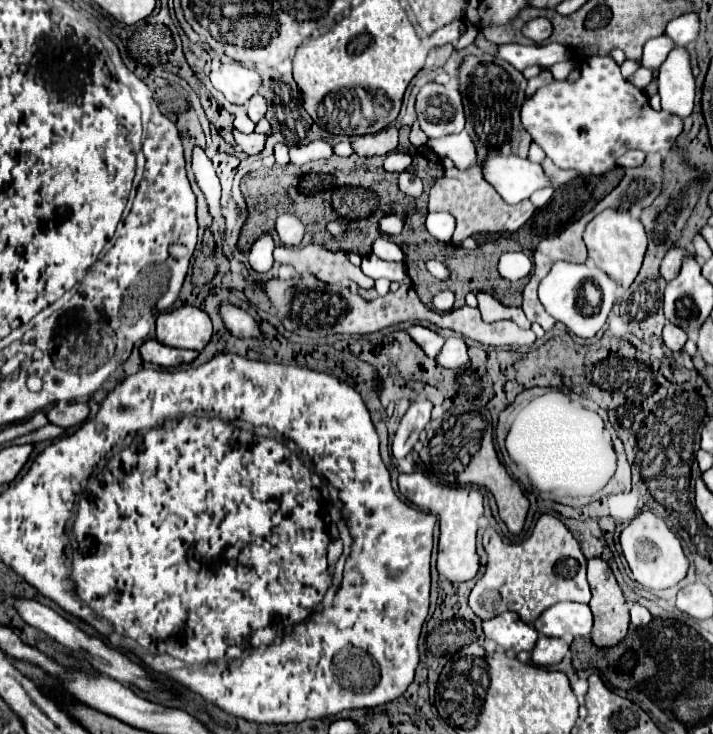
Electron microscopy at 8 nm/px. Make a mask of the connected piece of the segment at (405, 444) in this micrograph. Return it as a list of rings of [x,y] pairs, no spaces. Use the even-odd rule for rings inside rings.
[[[418,400],[408,408],[392,442],[394,458],[404,458],[414,448],[420,432],[430,422],[430,412],[432,412],[432,402],[428,400]]]

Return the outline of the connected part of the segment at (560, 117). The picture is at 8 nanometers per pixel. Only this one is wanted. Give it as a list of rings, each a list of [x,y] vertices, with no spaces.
[[[588,58],[580,74],[580,80],[574,84],[554,80],[522,106],[524,128],[558,168],[572,168],[580,174],[604,174],[628,150],[670,152],[676,136],[682,132],[682,120],[664,110],[652,110],[648,96],[622,78],[620,66],[612,58]]]

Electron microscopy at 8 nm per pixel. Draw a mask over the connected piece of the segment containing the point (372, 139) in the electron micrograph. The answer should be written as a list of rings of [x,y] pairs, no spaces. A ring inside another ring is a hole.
[[[388,126],[374,136],[356,136],[352,146],[354,146],[354,152],[364,158],[386,156],[386,154],[394,152],[398,146],[398,128]]]

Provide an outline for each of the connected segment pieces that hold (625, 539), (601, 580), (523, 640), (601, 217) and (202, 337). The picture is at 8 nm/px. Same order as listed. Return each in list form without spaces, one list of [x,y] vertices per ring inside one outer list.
[[[650,510],[640,512],[622,532],[620,532],[620,546],[622,554],[632,570],[632,576],[638,584],[652,588],[652,590],[662,590],[678,584],[688,570],[688,558],[682,552],[680,540],[674,536],[674,532],[666,526],[662,518],[652,514]]]
[[[590,558],[588,560],[588,582],[590,582],[590,590],[592,590],[592,600],[590,600],[590,608],[594,614],[594,628],[592,628],[592,642],[598,648],[608,648],[618,644],[628,630],[630,624],[630,614],[628,614],[628,606],[626,600],[622,596],[622,590],[612,574],[612,570],[608,568],[608,564],[600,558]]]
[[[504,612],[490,620],[482,622],[482,630],[486,638],[500,644],[504,650],[512,650],[514,654],[526,650],[530,652],[536,644],[536,630],[522,622],[516,612]]]
[[[606,208],[588,222],[584,230],[584,244],[588,248],[588,258],[622,288],[628,288],[642,266],[646,252],[646,232],[642,222],[630,216],[630,212],[624,212],[620,208]]]
[[[182,306],[156,318],[156,340],[164,346],[200,352],[210,342],[210,336],[212,322],[200,308]]]

